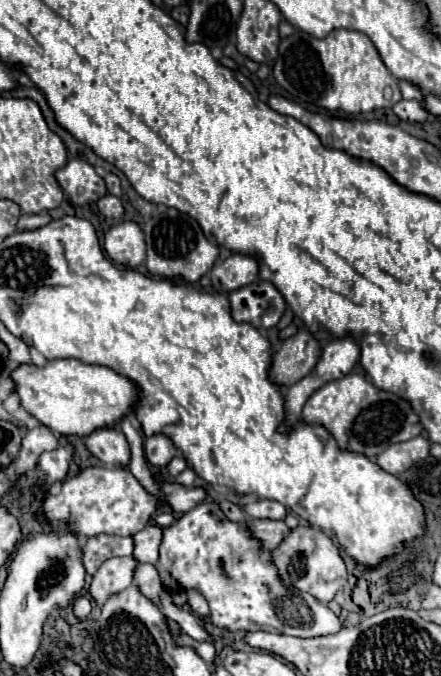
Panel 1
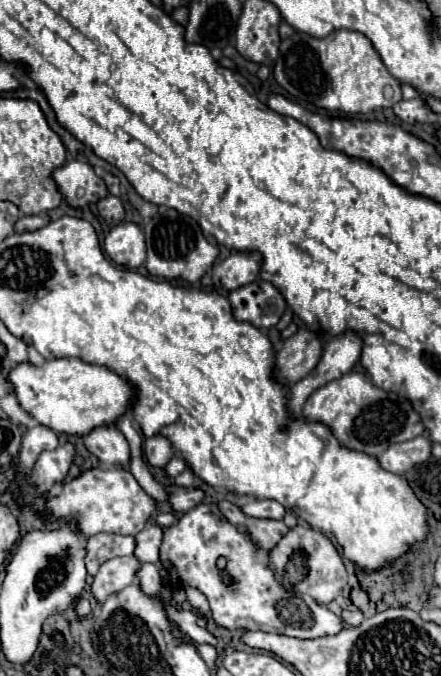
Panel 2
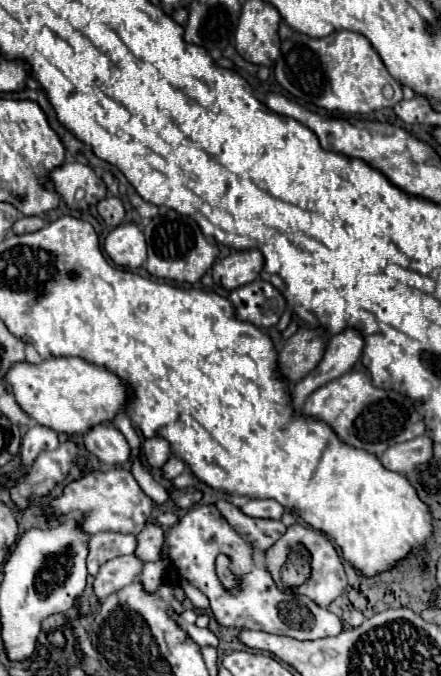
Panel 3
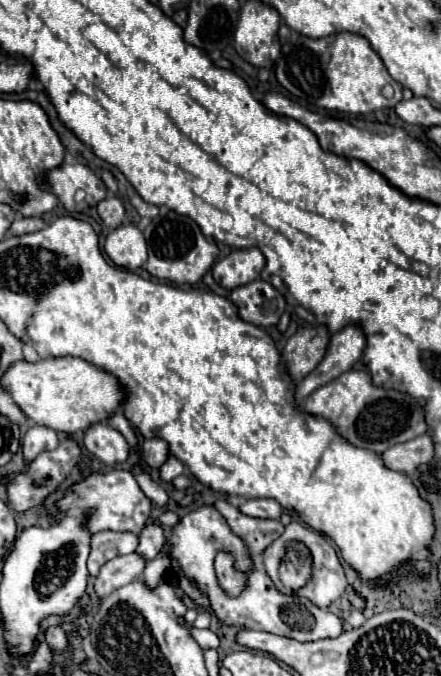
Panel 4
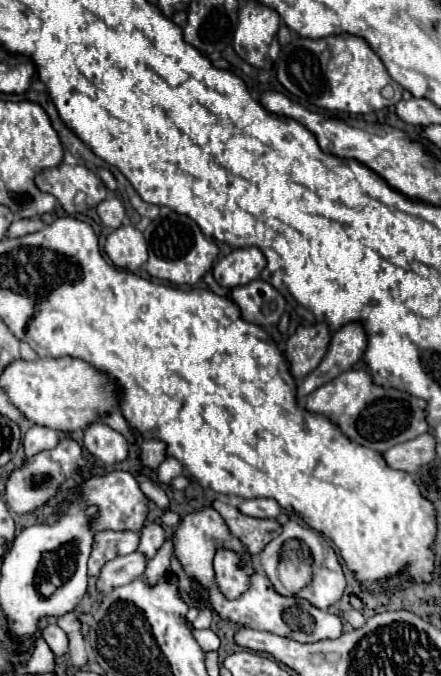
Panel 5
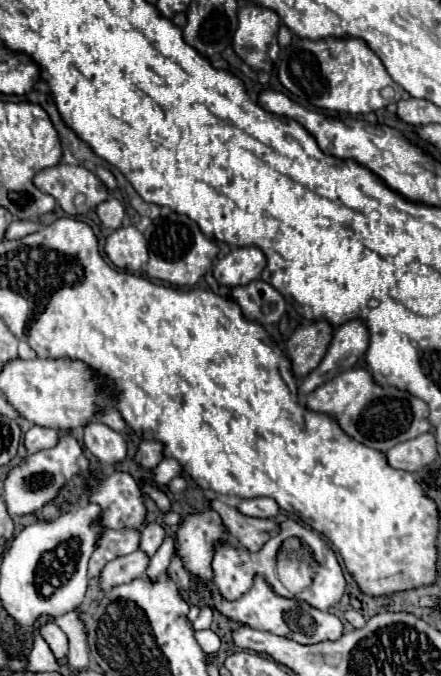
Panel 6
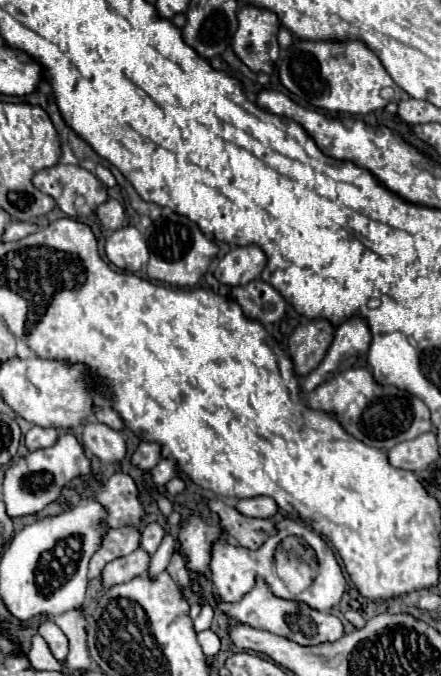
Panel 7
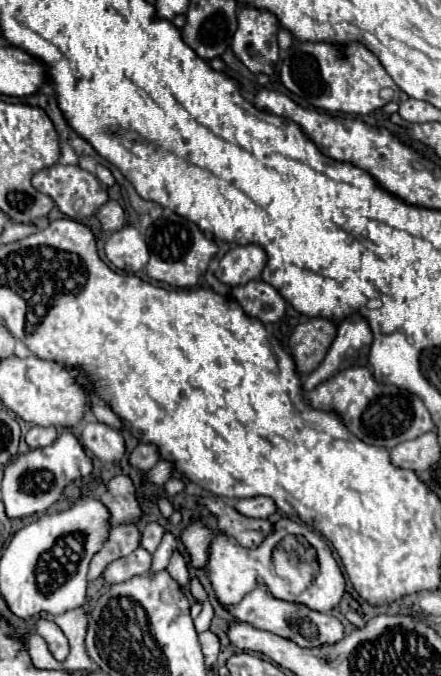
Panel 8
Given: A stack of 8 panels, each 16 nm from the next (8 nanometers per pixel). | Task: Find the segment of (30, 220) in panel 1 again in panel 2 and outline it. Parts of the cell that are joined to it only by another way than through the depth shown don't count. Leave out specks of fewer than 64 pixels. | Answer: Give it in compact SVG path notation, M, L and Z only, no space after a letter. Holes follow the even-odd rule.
M40 214L40 216L20 216L20 220L16 222L16 232L32 232L38 230L42 226L46 226L50 222L48 214Z

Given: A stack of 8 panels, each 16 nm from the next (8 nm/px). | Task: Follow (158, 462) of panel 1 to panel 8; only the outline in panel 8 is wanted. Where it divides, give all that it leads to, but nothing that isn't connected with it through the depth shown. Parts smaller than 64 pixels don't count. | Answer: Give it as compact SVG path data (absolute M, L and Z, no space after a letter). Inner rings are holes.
M146 442L138 444L130 456L130 464L138 470L150 470L156 466L158 460L160 460L160 454L158 454L156 444L146 444Z

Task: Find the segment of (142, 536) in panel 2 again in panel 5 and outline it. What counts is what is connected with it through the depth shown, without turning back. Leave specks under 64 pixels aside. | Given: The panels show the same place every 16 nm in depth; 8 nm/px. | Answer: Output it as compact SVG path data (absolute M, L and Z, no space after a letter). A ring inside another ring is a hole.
M150 522L142 528L140 532L140 546L138 546L138 552L144 554L148 560L156 556L156 552L160 550L160 546L164 544L166 540L166 532L164 528L158 524L158 522Z

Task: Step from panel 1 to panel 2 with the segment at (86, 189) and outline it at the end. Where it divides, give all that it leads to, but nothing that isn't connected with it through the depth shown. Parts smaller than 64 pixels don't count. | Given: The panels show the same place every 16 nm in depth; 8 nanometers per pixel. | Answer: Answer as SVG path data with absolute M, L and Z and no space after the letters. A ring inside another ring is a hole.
M66 162L54 172L54 180L70 206L86 206L108 194L106 184L86 162Z

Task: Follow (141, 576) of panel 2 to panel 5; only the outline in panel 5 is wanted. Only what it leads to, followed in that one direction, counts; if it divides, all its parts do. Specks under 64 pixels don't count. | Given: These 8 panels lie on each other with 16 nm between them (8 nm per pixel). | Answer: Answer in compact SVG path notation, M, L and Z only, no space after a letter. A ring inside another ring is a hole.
M166 540L166 544L160 548L160 552L156 554L156 558L152 558L148 564L146 564L146 570L144 570L144 580L154 586L158 584L160 576L164 576L166 568L170 566L170 558L172 558L172 542Z

